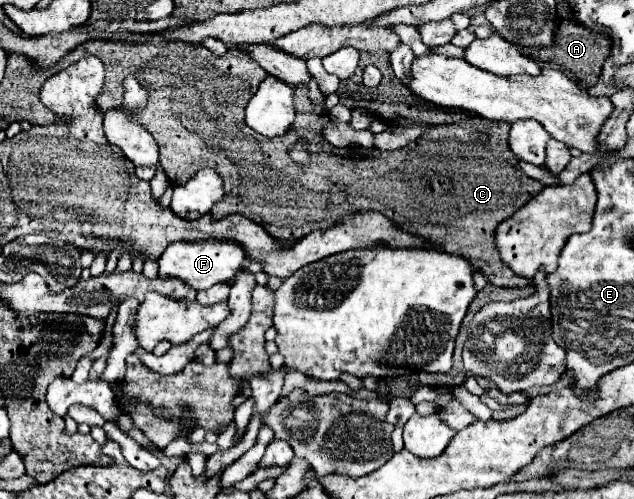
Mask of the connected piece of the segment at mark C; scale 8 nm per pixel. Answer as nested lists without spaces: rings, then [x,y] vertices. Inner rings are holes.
[[[154,38],[148,44],[86,42],[82,44],[82,48],[70,52],[56,66],[70,66],[86,56],[96,56],[106,66],[106,84],[102,86],[102,92],[96,96],[96,106],[100,108],[102,114],[122,106],[122,94],[124,94],[122,80],[126,76],[136,74],[138,82],[144,82],[148,90],[148,104],[138,112],[136,118],[156,138],[160,146],[160,166],[168,174],[170,184],[188,182],[196,174],[196,170],[206,166],[214,168],[222,176],[226,194],[224,200],[212,210],[212,216],[216,220],[222,220],[224,216],[230,214],[248,216],[256,224],[260,224],[274,240],[280,240],[282,244],[288,242],[290,246],[292,242],[298,242],[300,238],[304,238],[314,230],[330,228],[348,214],[376,210],[384,214],[388,220],[392,220],[394,226],[402,228],[404,232],[428,238],[432,242],[432,248],[466,258],[470,266],[480,274],[484,274],[486,280],[494,286],[514,288],[514,286],[532,284],[530,280],[516,276],[508,266],[500,264],[500,254],[496,254],[494,248],[496,226],[508,216],[512,216],[518,208],[522,208],[530,198],[534,198],[544,188],[544,184],[540,184],[538,180],[528,178],[520,170],[516,156],[512,156],[506,144],[510,124],[486,122],[488,140],[470,140],[470,142],[462,142],[456,138],[428,140],[424,136],[394,152],[380,152],[376,148],[360,148],[360,146],[350,146],[350,148],[336,148],[332,144],[324,146],[324,138],[320,132],[322,132],[322,124],[328,122],[330,118],[326,114],[314,114],[324,110],[316,108],[308,100],[306,86],[298,86],[294,90],[294,104],[310,106],[306,108],[306,112],[296,114],[296,116],[304,114],[304,120],[296,120],[296,130],[290,130],[280,138],[264,138],[264,136],[256,136],[256,132],[252,132],[246,126],[244,106],[254,96],[258,84],[266,78],[267,73],[248,56],[244,48],[230,48],[222,58],[216,58],[212,52],[208,52],[208,48],[196,46],[196,56],[188,56],[188,60],[182,60],[182,44],[172,42],[168,44],[168,48],[164,48],[160,38]],[[168,60],[182,60],[182,84],[168,84]],[[300,138],[304,138],[310,146],[308,148],[310,160],[306,164],[298,164],[288,156],[288,150]]]

